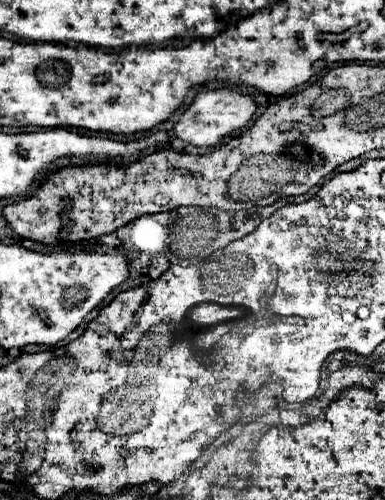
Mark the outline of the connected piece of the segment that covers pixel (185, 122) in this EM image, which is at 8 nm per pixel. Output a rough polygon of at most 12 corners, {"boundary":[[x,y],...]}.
{"boundary":[[232,88],[204,90],[174,136],[214,146],[244,128],[256,100]]}

